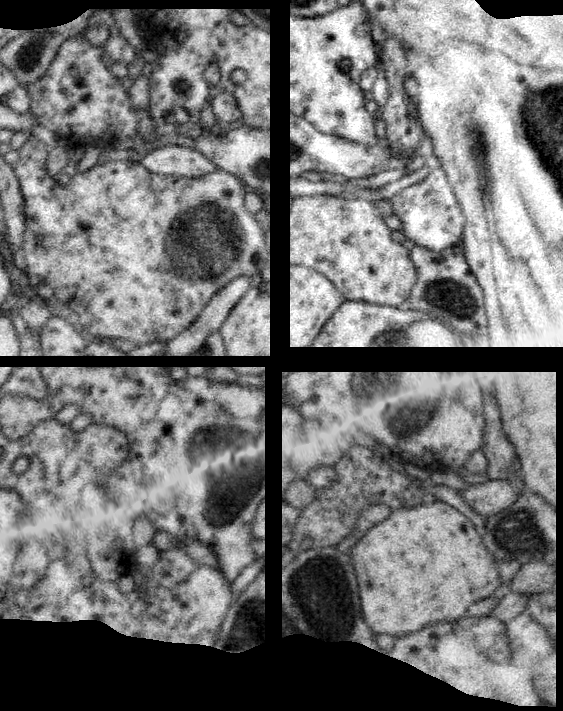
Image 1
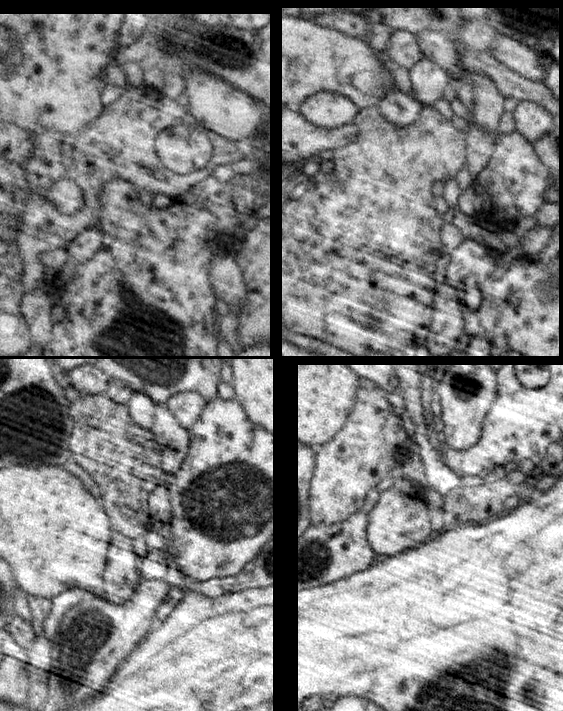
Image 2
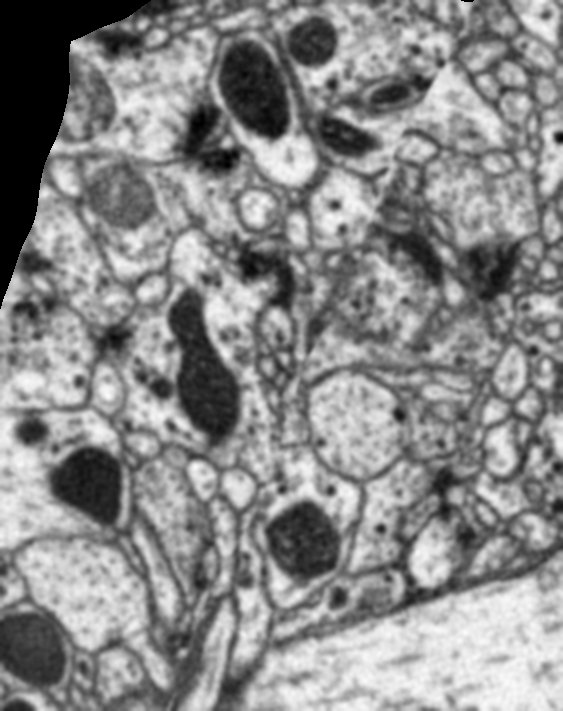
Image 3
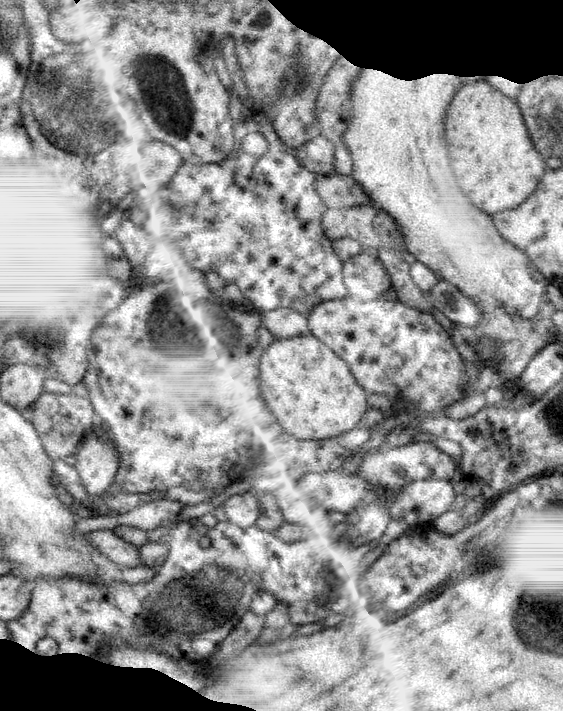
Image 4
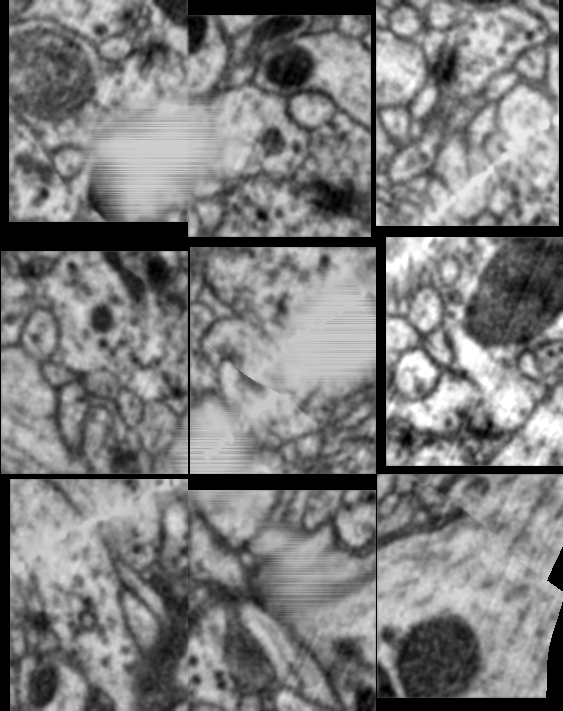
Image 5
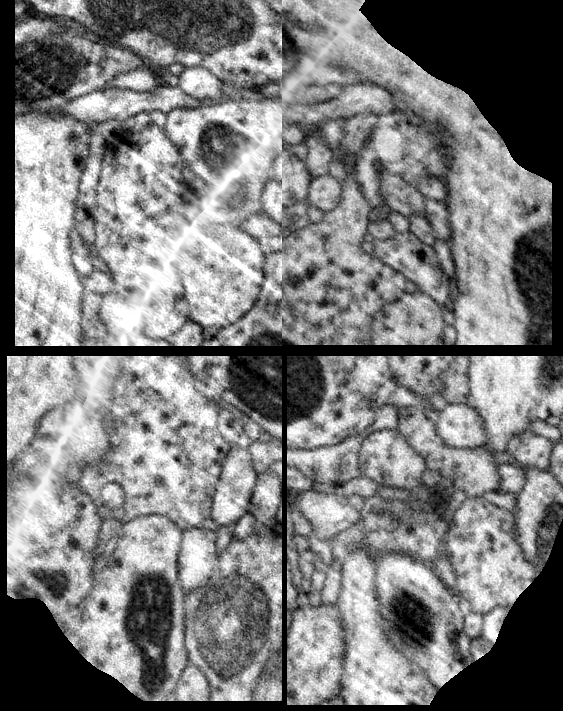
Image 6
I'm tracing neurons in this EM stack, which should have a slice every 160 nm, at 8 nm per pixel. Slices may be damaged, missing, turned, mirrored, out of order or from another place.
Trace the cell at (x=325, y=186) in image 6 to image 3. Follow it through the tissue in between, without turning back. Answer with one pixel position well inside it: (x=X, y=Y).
(x=512, y=376)

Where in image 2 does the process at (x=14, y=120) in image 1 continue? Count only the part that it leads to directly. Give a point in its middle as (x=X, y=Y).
(x=481, y=144)

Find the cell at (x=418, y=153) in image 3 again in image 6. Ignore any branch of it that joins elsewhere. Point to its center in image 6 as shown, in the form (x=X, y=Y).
(x=461, y=424)

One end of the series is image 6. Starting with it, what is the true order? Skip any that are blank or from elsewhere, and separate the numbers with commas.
6, 4, 5, 3, 2, 1

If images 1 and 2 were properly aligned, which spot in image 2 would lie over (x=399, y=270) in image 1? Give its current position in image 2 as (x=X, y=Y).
(x=343, y=499)

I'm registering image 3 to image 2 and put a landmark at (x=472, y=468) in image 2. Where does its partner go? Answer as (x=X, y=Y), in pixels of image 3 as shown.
(x=512, y=508)

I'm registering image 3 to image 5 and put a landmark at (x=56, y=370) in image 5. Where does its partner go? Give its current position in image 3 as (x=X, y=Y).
(x=129, y=442)

